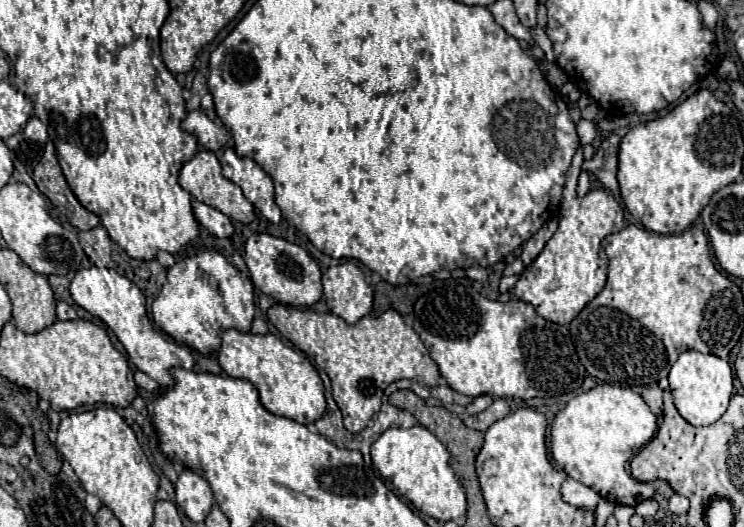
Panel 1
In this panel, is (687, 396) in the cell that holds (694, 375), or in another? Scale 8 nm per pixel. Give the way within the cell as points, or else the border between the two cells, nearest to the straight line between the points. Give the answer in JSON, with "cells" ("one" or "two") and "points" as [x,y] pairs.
{"cells":"one","points":[[685,390]]}

